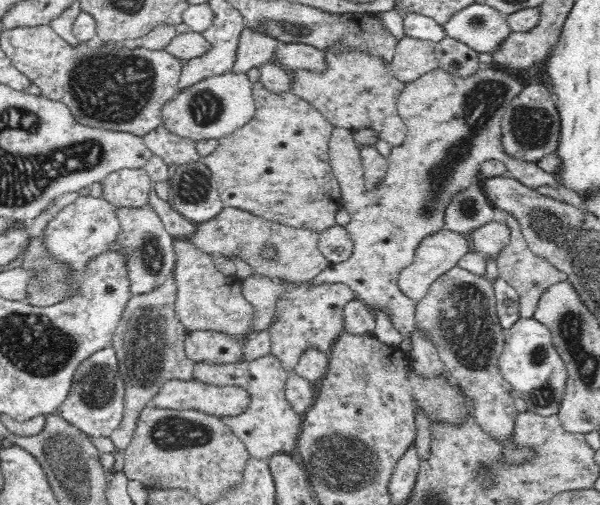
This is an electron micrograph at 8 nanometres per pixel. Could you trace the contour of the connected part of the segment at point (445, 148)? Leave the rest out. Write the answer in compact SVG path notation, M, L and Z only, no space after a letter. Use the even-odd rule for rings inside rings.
M481 66L472 76L456 76L438 67L416 80L405 83L404 90L397 100L397 111L407 128L406 139L400 146L392 149L387 157L389 168L385 180L378 190L365 188L362 160L359 145L354 135L344 129L335 128L329 142L329 158L335 178L341 190L341 203L350 214L350 222L346 225L354 248L348 260L332 263L310 285L340 282L348 285L356 298L363 301L371 310L385 310L392 324L402 334L402 342L398 345L406 357L410 357L412 345L409 341L416 323L414 314L417 302L404 295L398 287L398 278L404 268L414 262L416 247L429 234L444 229L444 217L450 200L468 188L474 178L479 176L480 164L488 160L500 160L513 174L512 178L520 183L537 188L542 185L562 190L563 186L554 172L545 172L536 163L516 160L506 154L502 143L501 122L508 103L522 92L524 86L516 80L512 71L502 67Z

